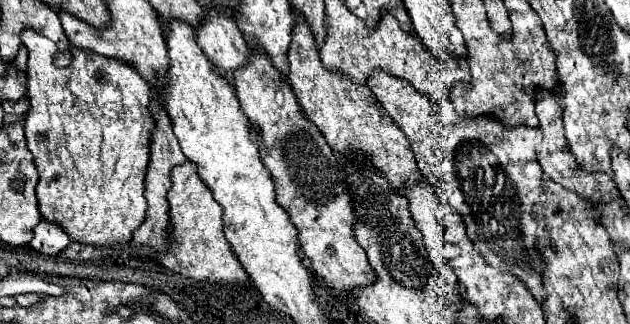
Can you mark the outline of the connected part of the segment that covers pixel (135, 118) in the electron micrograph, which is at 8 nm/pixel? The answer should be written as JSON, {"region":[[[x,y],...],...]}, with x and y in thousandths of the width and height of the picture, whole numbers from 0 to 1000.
{"region":[[[40,90],[33,114],[46,151],[43,299],[49,330],[40,367],[40,423],[62,528],[59,633],[65,670],[68,682],[97,694],[113,744],[170,769],[192,762],[208,744],[211,713],[230,682],[233,620],[227,608],[227,546],[237,503],[237,448],[246,386],[237,343],[237,262],[230,262],[224,231],[202,194],[157,176],[144,157],[132,164],[122,145],[113,145],[116,194],[94,213],[84,194],[84,176],[94,157],[84,127],[49,90]]]}

